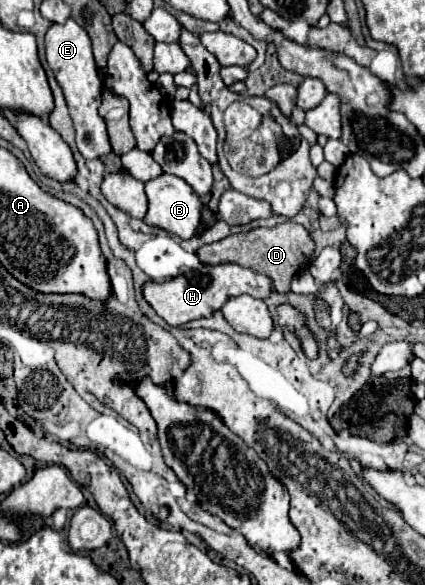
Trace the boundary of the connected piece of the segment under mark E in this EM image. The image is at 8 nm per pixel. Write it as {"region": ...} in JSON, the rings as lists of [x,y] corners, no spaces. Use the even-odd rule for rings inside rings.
{"region":[[[67,19],[65,23],[53,23],[45,35],[45,51],[47,51],[47,63],[55,73],[57,83],[63,89],[63,95],[67,99],[69,115],[75,125],[75,141],[77,149],[85,159],[97,159],[111,151],[105,121],[99,117],[97,109],[101,105],[101,77],[91,53],[91,39],[83,27],[79,27],[73,19]]]}

